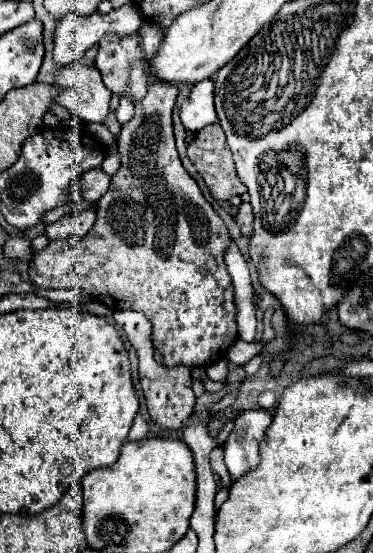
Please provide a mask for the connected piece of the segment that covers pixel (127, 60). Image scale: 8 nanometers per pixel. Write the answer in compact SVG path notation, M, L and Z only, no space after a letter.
M107 34L103 36L103 40L99 42L99 54L95 58L95 66L99 68L105 86L117 94L119 98L127 96L133 104L141 102L143 96L147 94L147 74L143 72L143 50L139 46L141 34L129 34L129 36L115 36L115 34Z

